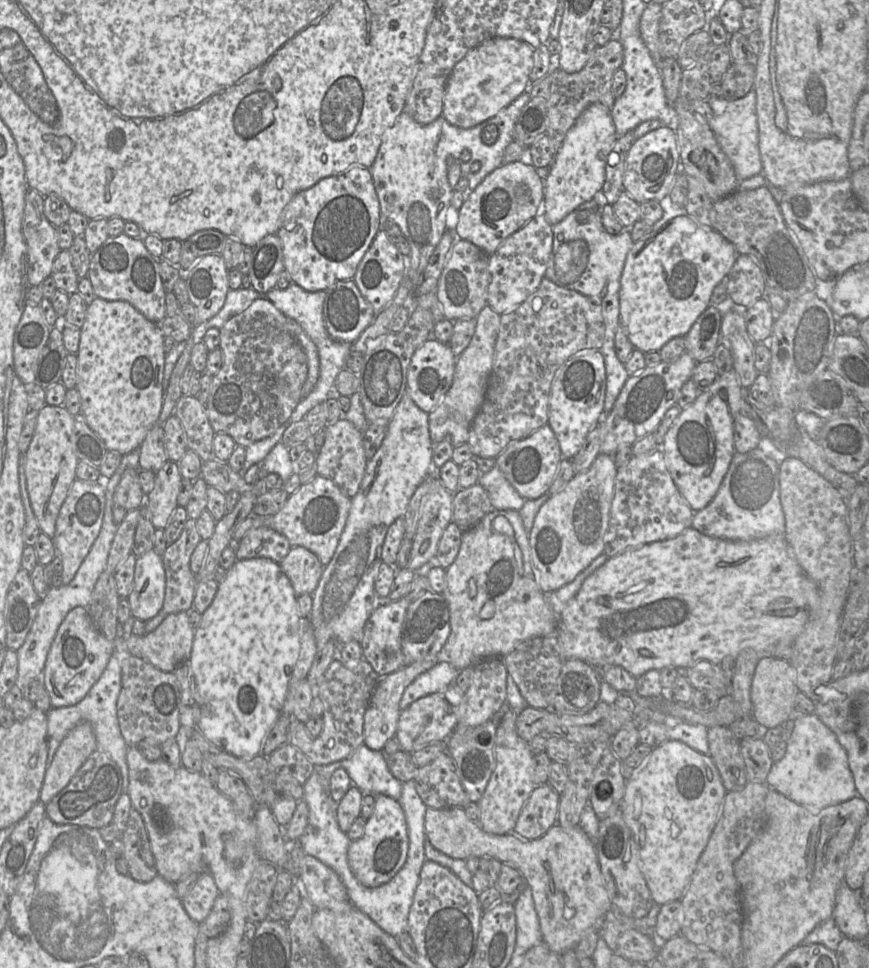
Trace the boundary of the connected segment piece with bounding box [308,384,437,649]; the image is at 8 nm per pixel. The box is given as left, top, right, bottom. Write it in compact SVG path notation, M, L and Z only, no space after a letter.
M406 384L406 391L402 399L400 400L398 406L396 407L396 410L390 422L388 423L386 436L381 446L375 453L375 455L368 460L365 474L361 482L359 491L351 499L351 508L348 514L348 519L346 521L344 530L341 534L335 553L331 561L329 562L329 564L324 567L318 586L315 589L314 593L312 594L313 605L312 605L311 613L308 617L308 620L314 631L317 649L322 649L322 647L324 647L329 641L335 641L338 646L342 646L352 640L356 640L361 643L364 626L366 625L366 622L368 621L371 613L374 611L375 607L379 603L379 598L375 591L375 580L378 575L380 566L383 563L381 553L382 553L382 547L383 547L383 543L384 543L387 531L389 527L395 522L396 519L404 516L407 510L409 501L411 497L413 496L413 494L415 493L417 487L424 481L424 479L427 476L429 476L431 473L435 473L435 471L437 470L437 469L434 469L434 466L433 466L433 453L434 453L434 444L430 438L430 433L429 433L429 413L424 412L416 405L416 403L413 401L413 399L410 397L409 393L407 392L407 384Z

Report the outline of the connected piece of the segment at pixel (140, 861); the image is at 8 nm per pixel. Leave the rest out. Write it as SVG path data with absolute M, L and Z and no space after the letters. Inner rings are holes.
M133 807L121 839L124 844L123 857L129 867L128 875L139 882L149 882L155 878L158 872L149 836L142 816Z

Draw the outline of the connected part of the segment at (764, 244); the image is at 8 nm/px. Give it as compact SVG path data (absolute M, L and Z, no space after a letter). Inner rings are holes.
M768 187L736 190L714 202L710 220L712 228L731 242L739 255L749 255L756 260L764 275L766 292L774 292L791 302L815 291L817 278Z

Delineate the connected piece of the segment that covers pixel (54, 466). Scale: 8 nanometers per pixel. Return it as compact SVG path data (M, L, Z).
M45 405L38 412L33 439L23 454L23 471L31 508L36 516L40 533L51 539L56 520L69 489L76 479L79 460L75 454L74 416L65 406Z

